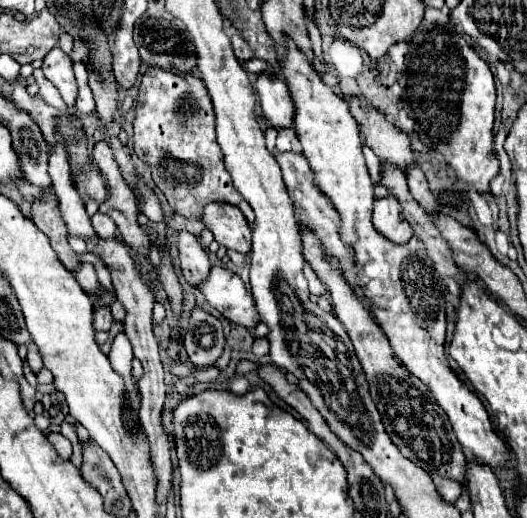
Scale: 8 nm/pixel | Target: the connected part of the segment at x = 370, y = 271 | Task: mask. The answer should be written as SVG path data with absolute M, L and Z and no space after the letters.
M291 39L287 41L285 51L279 51L279 55L281 55L281 73L287 79L287 85L289 85L293 103L295 103L295 131L297 131L297 137L303 145L303 155L307 157L309 167L315 173L315 179L313 179L315 185L321 189L321 193L325 193L325 197L329 197L329 203L339 213L339 235L345 241L345 245L349 245L353 249L355 277L357 277L357 287L361 289L363 299L367 301L371 313L375 315L383 333L391 341L391 349L395 351L395 355L401 359L401 363L415 377L419 377L429 387L429 391L435 395L437 403L445 409L445 413L453 425L453 431L455 431L459 443L463 445L463 451L467 453L467 457L475 457L477 461L487 463L493 471L501 469L509 459L509 449L495 435L491 421L489 421L489 415L487 415L483 403L479 401L479 397L475 393L471 393L457 379L457 375L451 371L449 361L445 357L447 323L445 323L445 283L443 283L443 279L435 271L433 261L427 257L425 249L417 249L417 253L413 253L409 249L409 245L391 243L387 237L381 237L381 233L375 231L375 227L371 223L371 209L373 209L373 201L375 201L373 181L371 181L367 167L365 167L363 145L359 139L357 121L351 117L347 103L333 89L329 89L329 85L325 85L321 81L317 71L309 65L309 61L305 61L305 55L295 47L295 43Z

